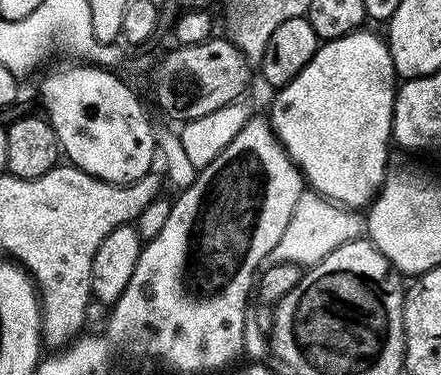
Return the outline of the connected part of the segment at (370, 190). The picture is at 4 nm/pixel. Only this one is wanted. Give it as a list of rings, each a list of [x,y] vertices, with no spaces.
[[[369,29],[360,31],[352,31],[349,35],[344,35],[338,39],[326,39],[318,46],[315,57],[311,57],[311,61],[307,61],[307,65],[303,65],[303,69],[299,69],[299,73],[287,85],[283,85],[276,92],[277,95],[273,99],[273,105],[267,112],[267,117],[272,125],[272,129],[280,140],[282,147],[291,156],[292,161],[300,169],[302,178],[306,184],[319,195],[324,196],[330,202],[336,202],[340,206],[348,210],[362,210],[366,208],[375,199],[385,176],[388,172],[387,157],[389,155],[388,147],[391,147],[392,140],[392,123],[393,123],[393,97],[395,94],[395,72],[393,62],[391,61],[391,53],[389,52],[389,44],[384,38],[381,39],[377,35],[372,35]]]

